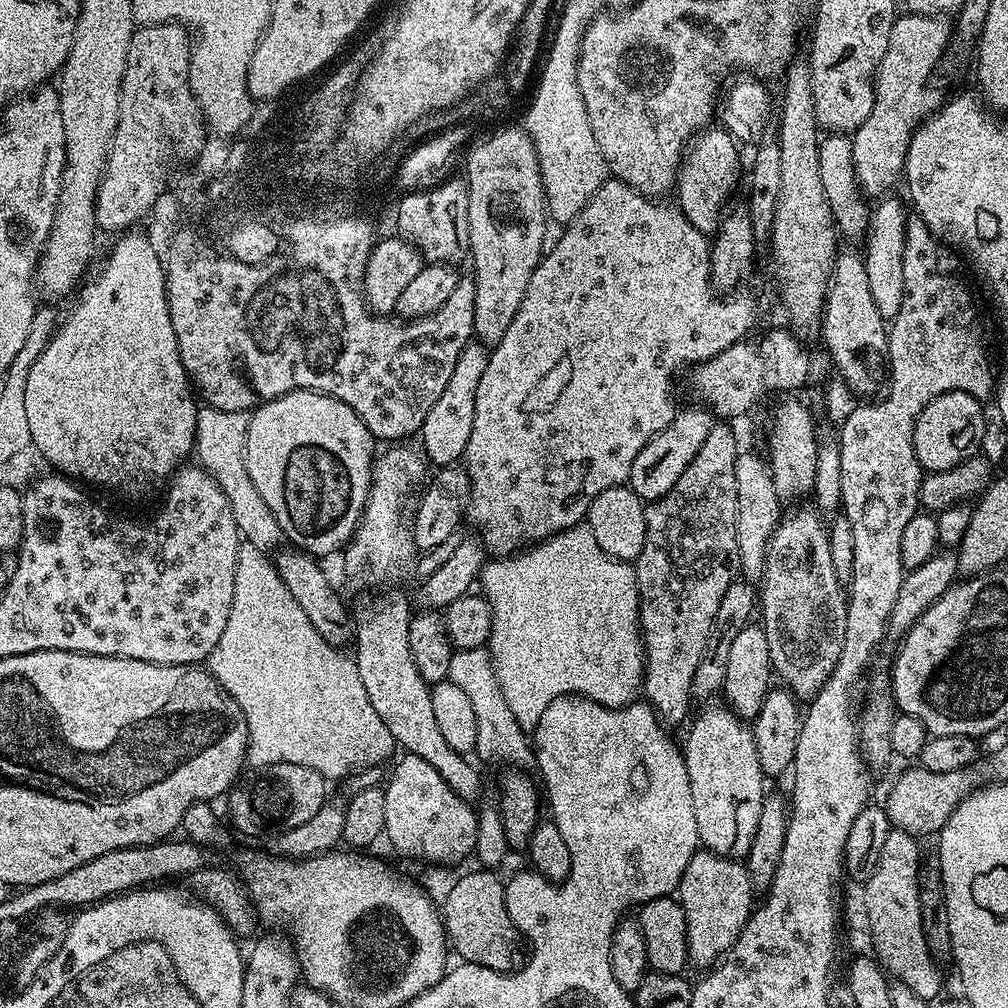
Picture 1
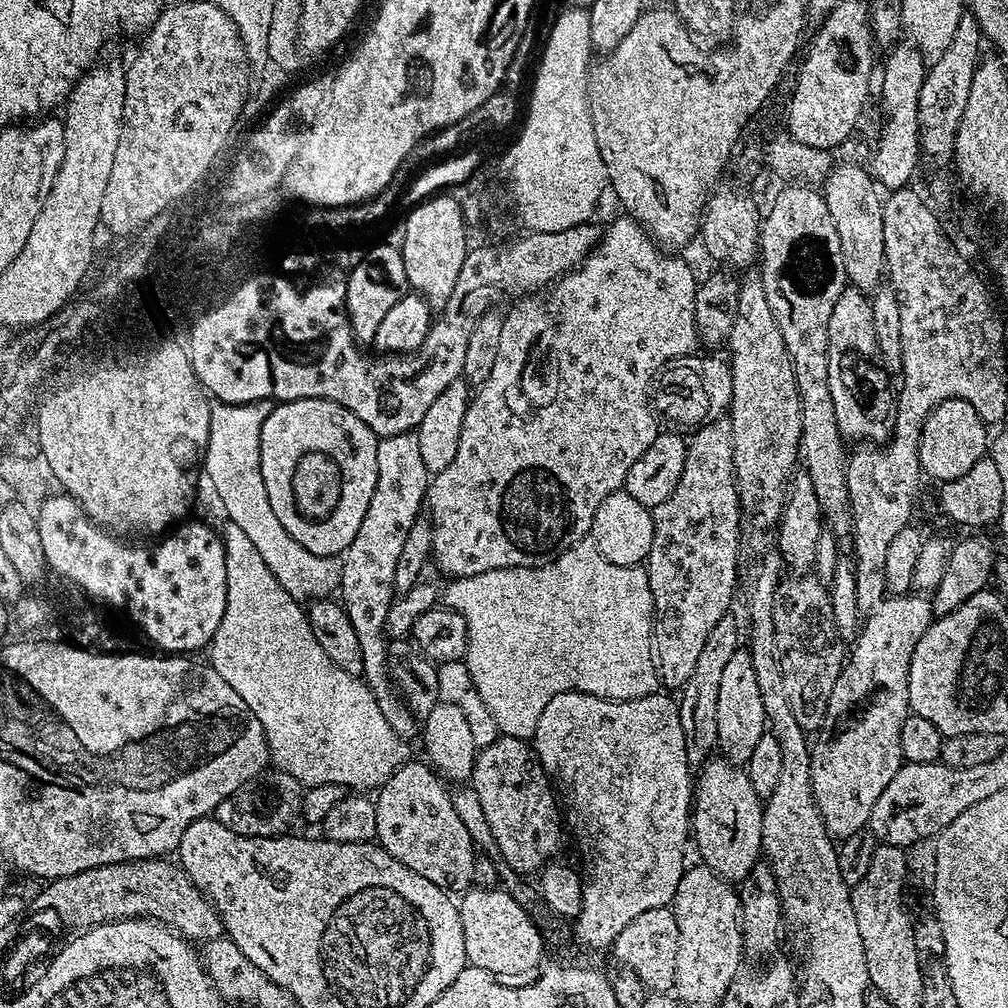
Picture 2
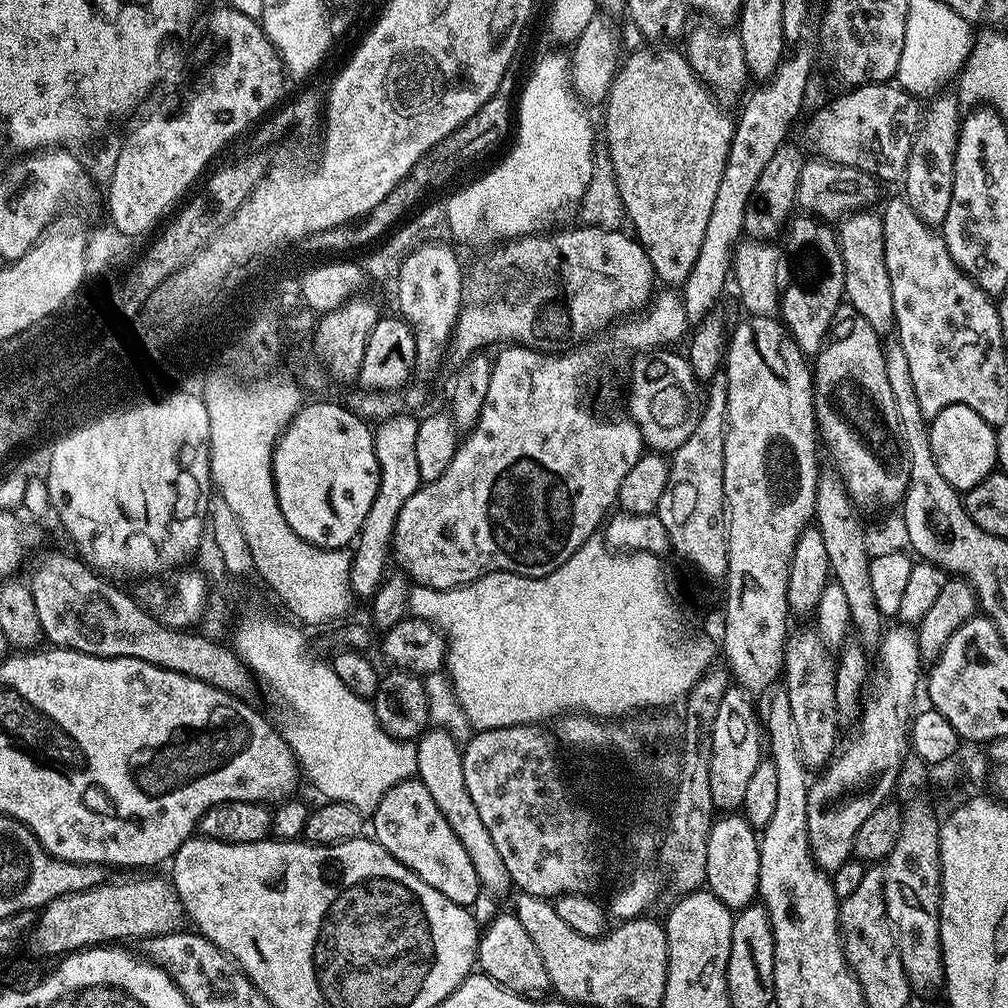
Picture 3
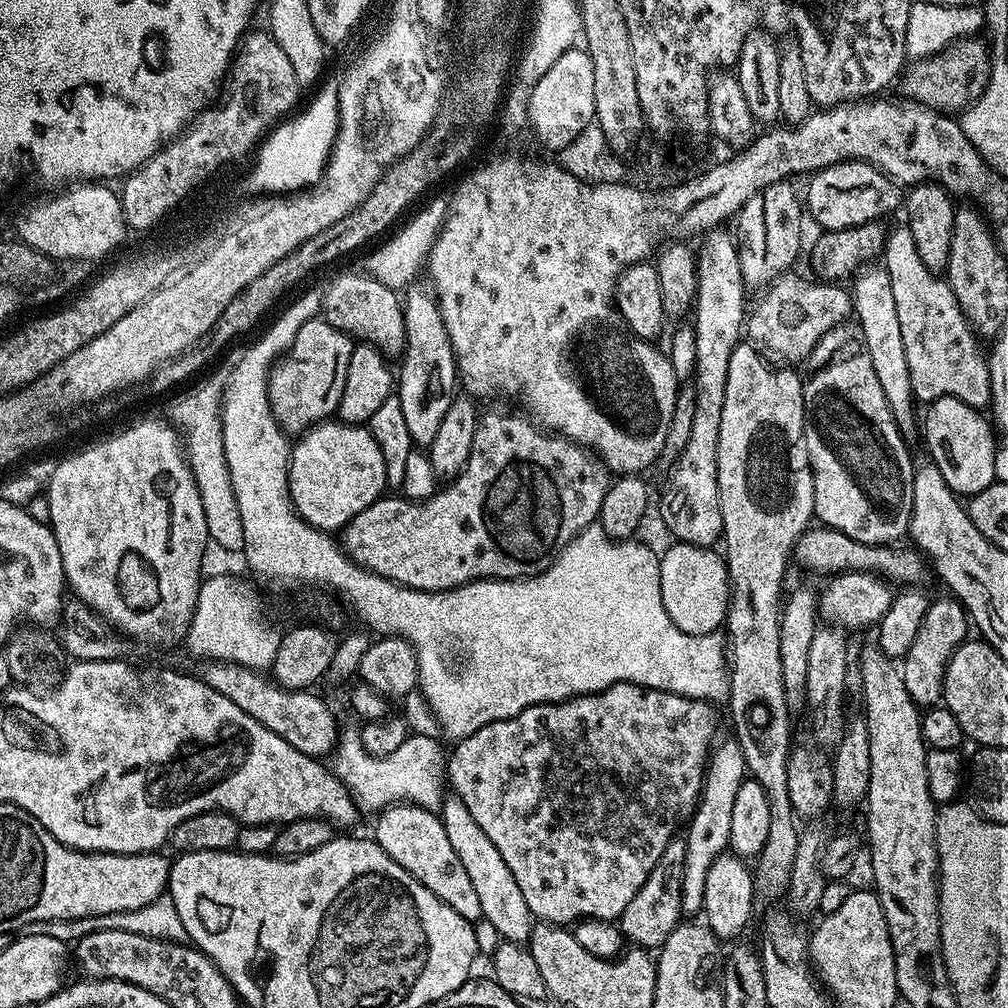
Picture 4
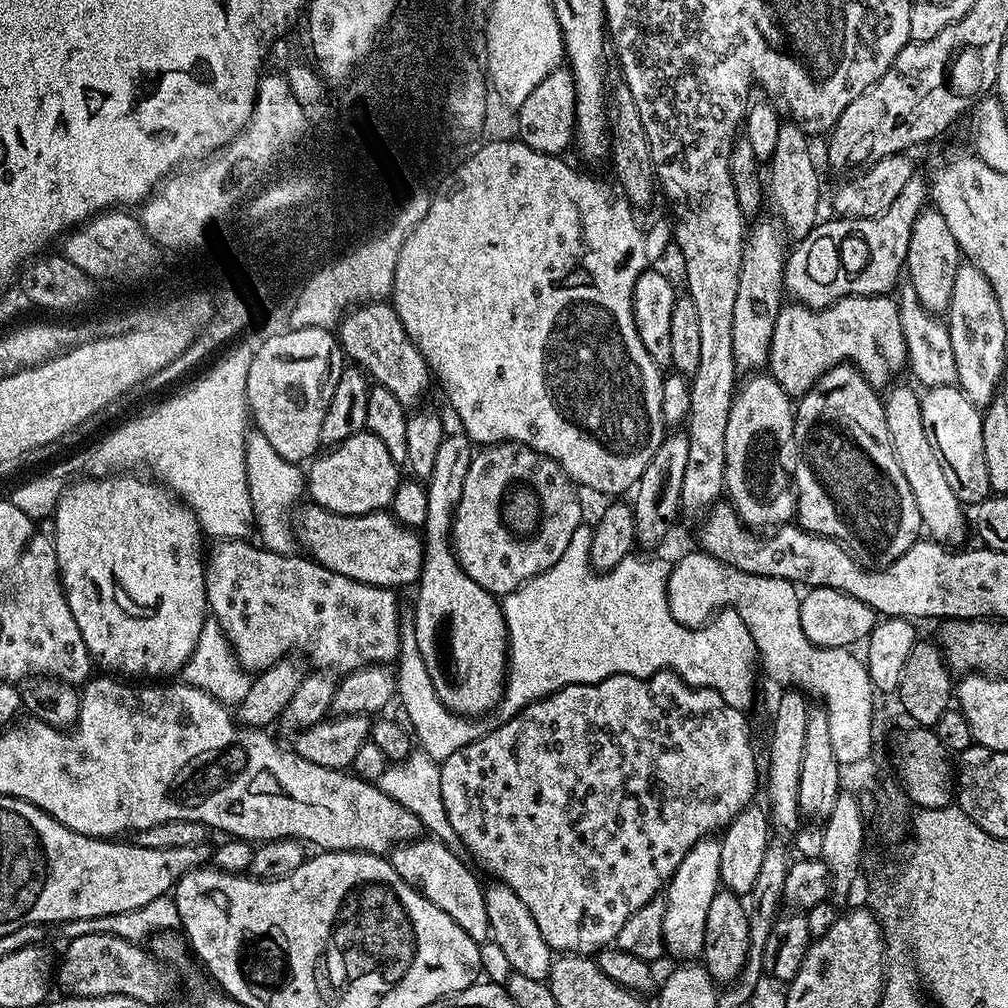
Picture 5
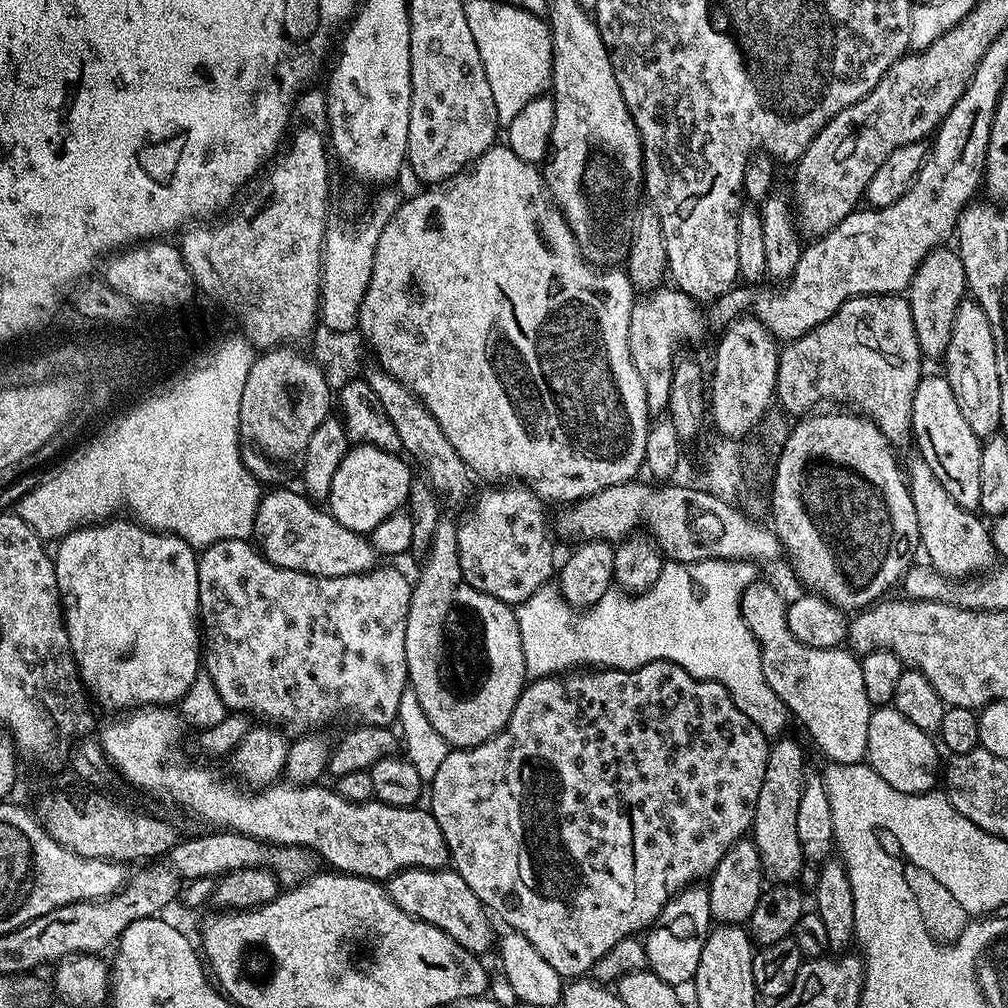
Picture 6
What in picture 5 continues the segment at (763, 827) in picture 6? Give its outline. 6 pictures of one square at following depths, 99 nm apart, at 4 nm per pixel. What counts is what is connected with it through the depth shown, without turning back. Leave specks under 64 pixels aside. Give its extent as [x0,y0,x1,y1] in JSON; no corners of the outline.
[766,690,809,833]

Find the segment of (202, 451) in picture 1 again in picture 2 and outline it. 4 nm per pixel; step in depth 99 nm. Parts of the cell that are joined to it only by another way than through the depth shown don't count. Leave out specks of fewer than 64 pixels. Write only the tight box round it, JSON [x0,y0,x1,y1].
[203,403,340,602]

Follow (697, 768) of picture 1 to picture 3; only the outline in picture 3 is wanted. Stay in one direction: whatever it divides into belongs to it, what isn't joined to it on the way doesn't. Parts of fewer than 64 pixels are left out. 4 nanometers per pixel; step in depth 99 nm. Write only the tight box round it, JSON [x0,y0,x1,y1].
[706,814,760,910]

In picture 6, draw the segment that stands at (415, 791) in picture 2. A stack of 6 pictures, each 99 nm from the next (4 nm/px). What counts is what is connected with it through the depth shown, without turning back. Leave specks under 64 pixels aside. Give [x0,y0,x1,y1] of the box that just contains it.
[386,868,493,954]

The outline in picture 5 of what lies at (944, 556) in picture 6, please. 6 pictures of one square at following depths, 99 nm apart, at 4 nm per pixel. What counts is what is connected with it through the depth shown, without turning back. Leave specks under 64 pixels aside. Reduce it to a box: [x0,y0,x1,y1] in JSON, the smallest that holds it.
[883,383,970,545]

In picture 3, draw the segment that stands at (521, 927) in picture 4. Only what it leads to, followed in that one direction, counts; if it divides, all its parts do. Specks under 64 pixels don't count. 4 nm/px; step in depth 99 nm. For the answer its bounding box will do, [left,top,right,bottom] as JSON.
[415,726,512,894]

